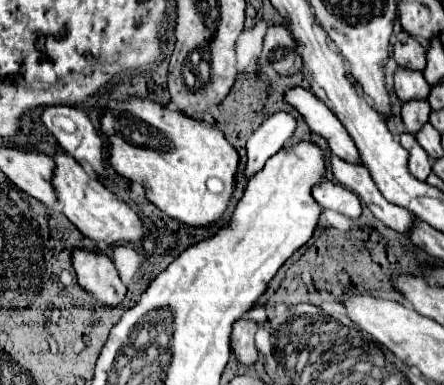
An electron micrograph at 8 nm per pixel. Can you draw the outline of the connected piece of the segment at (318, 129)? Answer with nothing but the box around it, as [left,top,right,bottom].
[286,87,362,165]

